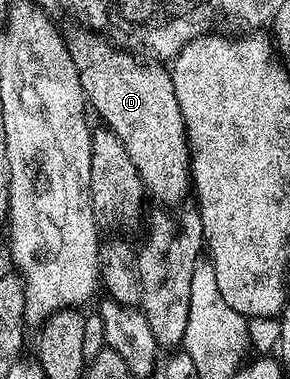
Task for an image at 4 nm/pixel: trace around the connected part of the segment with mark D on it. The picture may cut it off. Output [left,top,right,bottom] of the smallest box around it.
[66,31,194,206]

